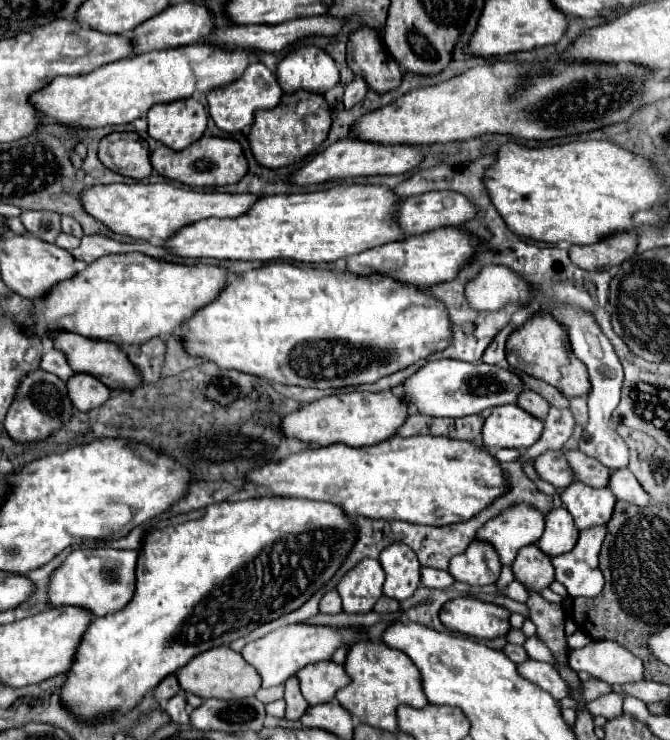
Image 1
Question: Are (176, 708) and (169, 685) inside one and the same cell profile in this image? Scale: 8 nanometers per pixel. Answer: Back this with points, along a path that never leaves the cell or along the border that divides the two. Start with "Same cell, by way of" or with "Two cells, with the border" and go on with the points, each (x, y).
Two cells, with the border (163, 708), (174, 696), (177, 696), (179, 693), (182, 692)

